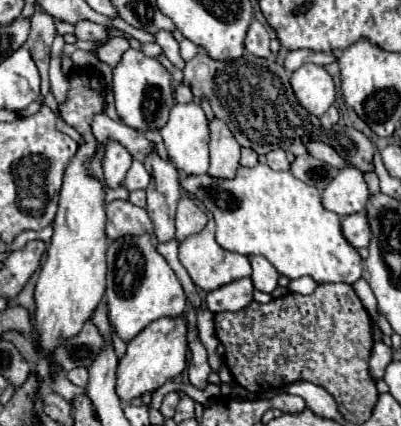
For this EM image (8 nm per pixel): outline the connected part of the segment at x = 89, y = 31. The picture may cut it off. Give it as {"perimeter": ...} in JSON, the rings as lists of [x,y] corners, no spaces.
{"perimeter":[[[81,21],[75,25],[75,35],[77,39],[83,39],[83,41],[95,41],[97,45],[103,45],[109,41],[109,35],[107,31],[97,25],[97,23],[91,23],[91,21]]]}

